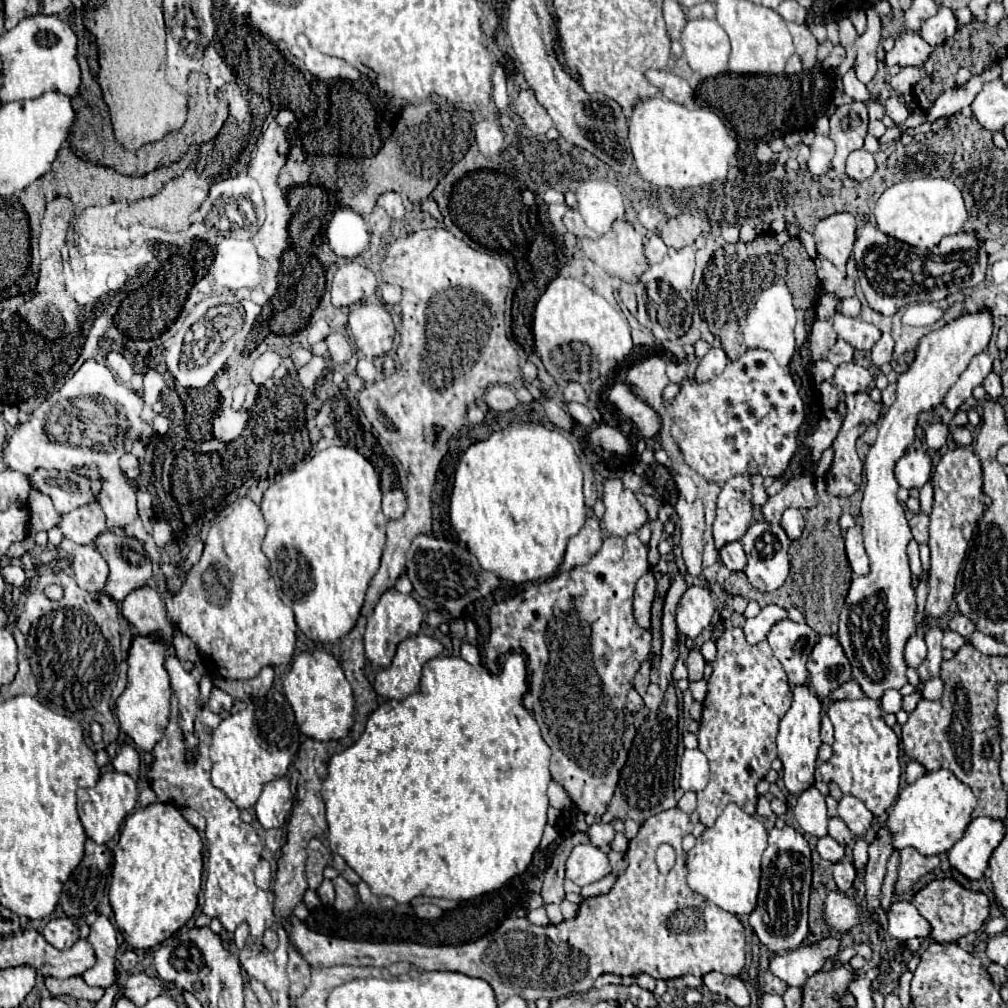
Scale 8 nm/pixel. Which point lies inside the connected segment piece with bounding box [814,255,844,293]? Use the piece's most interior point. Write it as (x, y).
(829, 275)

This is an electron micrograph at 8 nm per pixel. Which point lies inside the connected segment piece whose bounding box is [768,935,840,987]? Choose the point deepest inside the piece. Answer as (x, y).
(795, 967)

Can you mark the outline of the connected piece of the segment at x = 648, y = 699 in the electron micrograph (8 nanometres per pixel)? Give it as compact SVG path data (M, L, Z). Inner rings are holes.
M652 679L652 683L648 685L648 691L644 695L644 703L650 711L656 711L662 703L662 693L660 693L660 687L658 687L658 679Z

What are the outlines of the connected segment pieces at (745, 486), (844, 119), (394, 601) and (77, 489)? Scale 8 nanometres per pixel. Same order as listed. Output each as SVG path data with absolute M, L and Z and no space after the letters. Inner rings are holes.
M748 477L730 479L718 497L718 513L714 521L714 545L720 551L724 545L738 541L752 519L750 483Z
M836 111L832 115L830 139L836 143L836 155L832 161L832 169L842 175L846 157L864 145L866 137L866 121L864 117L856 117L854 111Z
M388 589L380 597L378 605L374 607L374 613L368 617L368 623L366 623L364 647L366 647L368 661L376 667L390 667L398 643L404 641L406 637L416 635L420 631L422 621L424 621L424 613L412 595L402 595L396 589Z
M38 469L28 477L32 489L48 493L58 513L70 513L72 509L90 503L96 495L90 491L90 479L76 471L46 471Z

